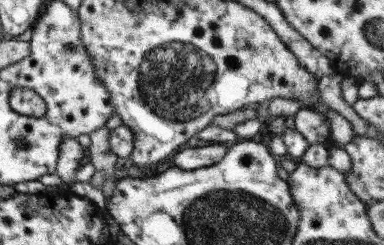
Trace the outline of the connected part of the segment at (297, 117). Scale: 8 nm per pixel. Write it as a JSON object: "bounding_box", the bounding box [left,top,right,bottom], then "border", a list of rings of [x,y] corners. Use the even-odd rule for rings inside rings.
{"bounding_box":[290,108,331,144],"border":[[[300,108],[291,117],[290,122],[308,141],[308,144],[329,144],[331,138],[330,124],[326,122],[326,118],[320,112],[308,108]]]}

